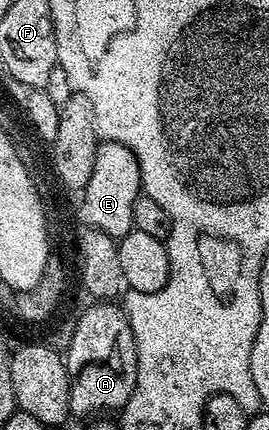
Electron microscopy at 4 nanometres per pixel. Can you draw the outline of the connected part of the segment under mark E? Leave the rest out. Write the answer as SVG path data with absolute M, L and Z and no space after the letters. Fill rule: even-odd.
M103 140L96 151L96 164L92 167L90 189L80 213L83 220L106 232L112 238L121 239L134 228L132 207L142 193L140 165L136 155L124 143Z

